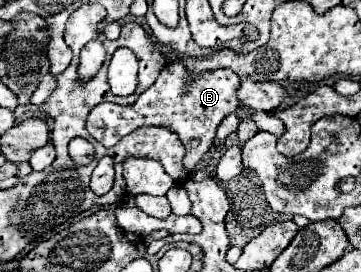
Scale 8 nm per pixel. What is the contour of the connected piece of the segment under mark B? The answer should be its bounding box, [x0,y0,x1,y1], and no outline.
[87,60,239,172]

